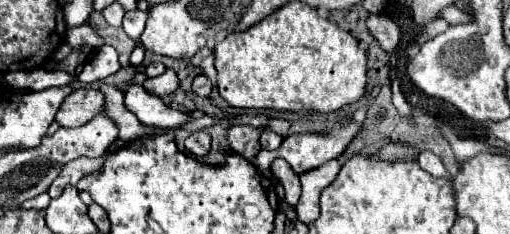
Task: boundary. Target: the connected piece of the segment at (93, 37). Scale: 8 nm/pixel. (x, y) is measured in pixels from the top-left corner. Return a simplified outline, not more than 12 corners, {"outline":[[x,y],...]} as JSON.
{"outline":[[88,24],[68,29],[65,42],[72,48],[99,48],[101,37]]}

